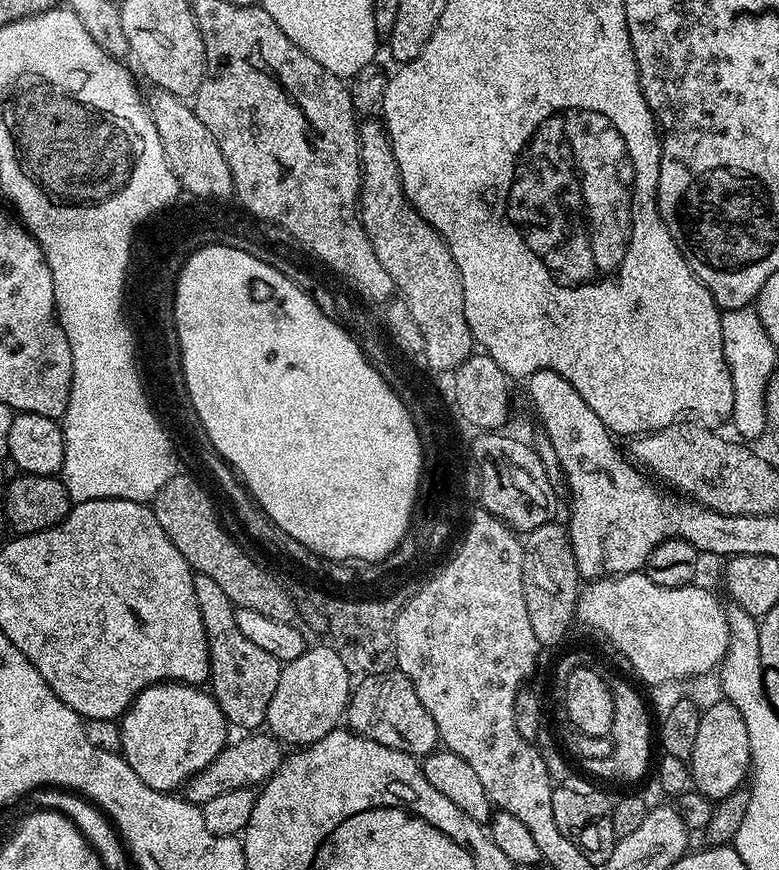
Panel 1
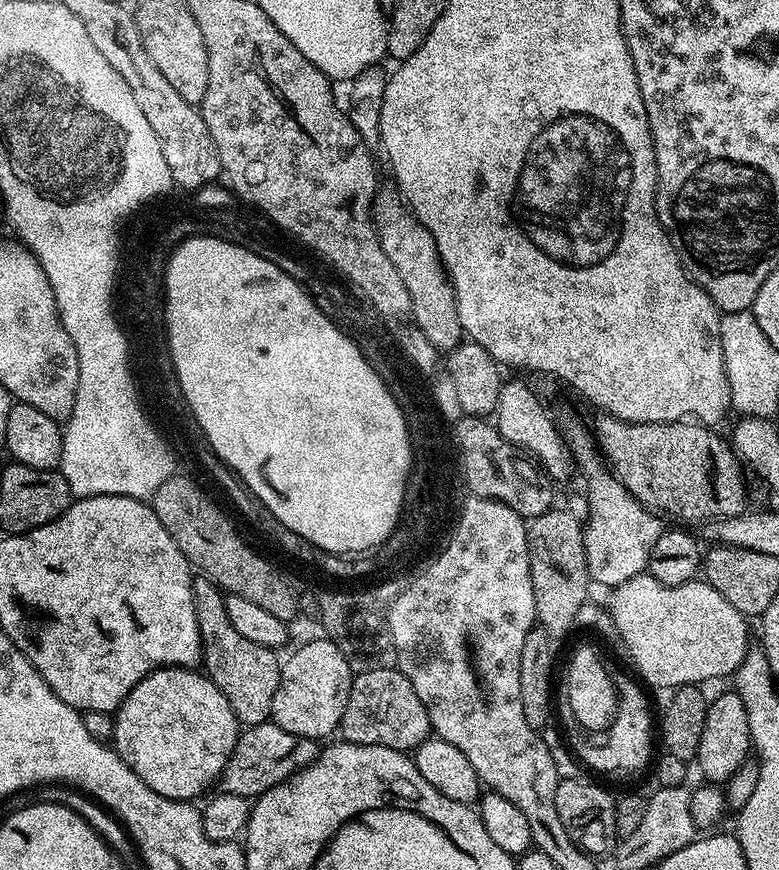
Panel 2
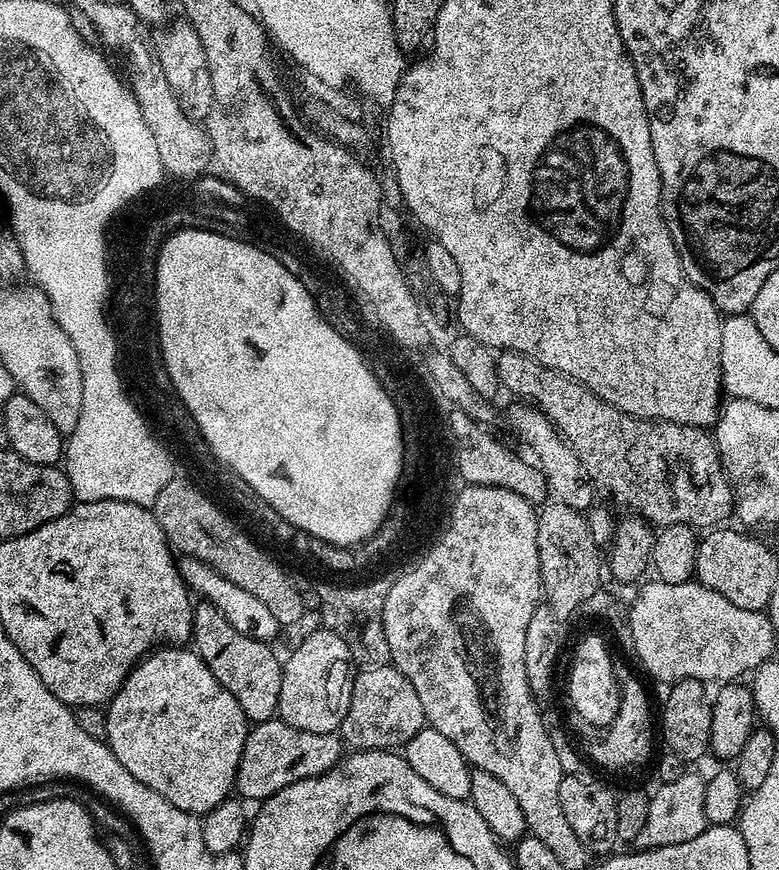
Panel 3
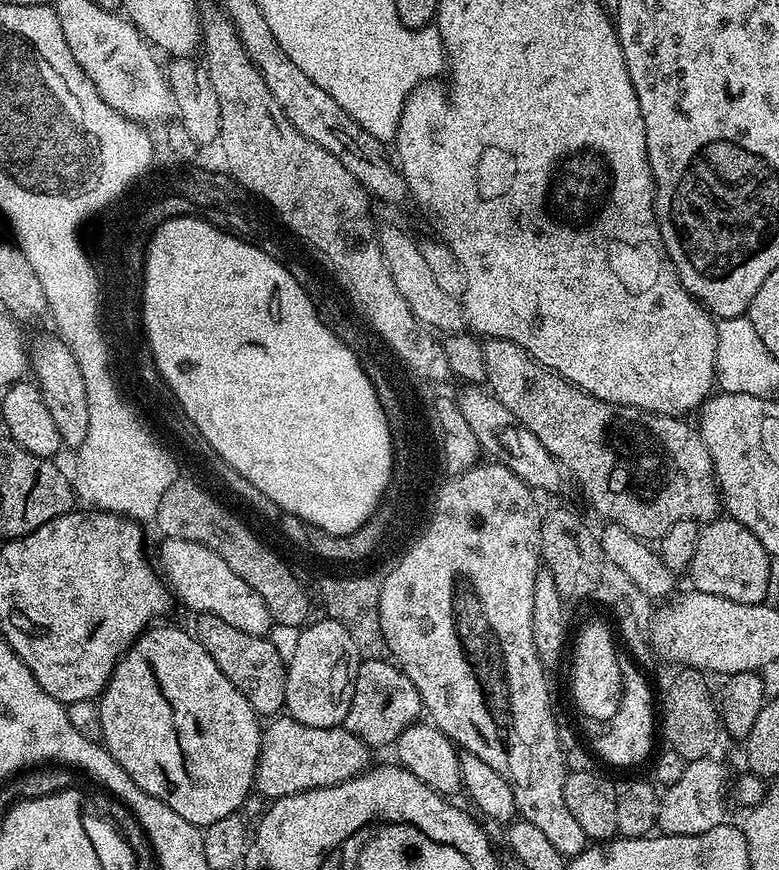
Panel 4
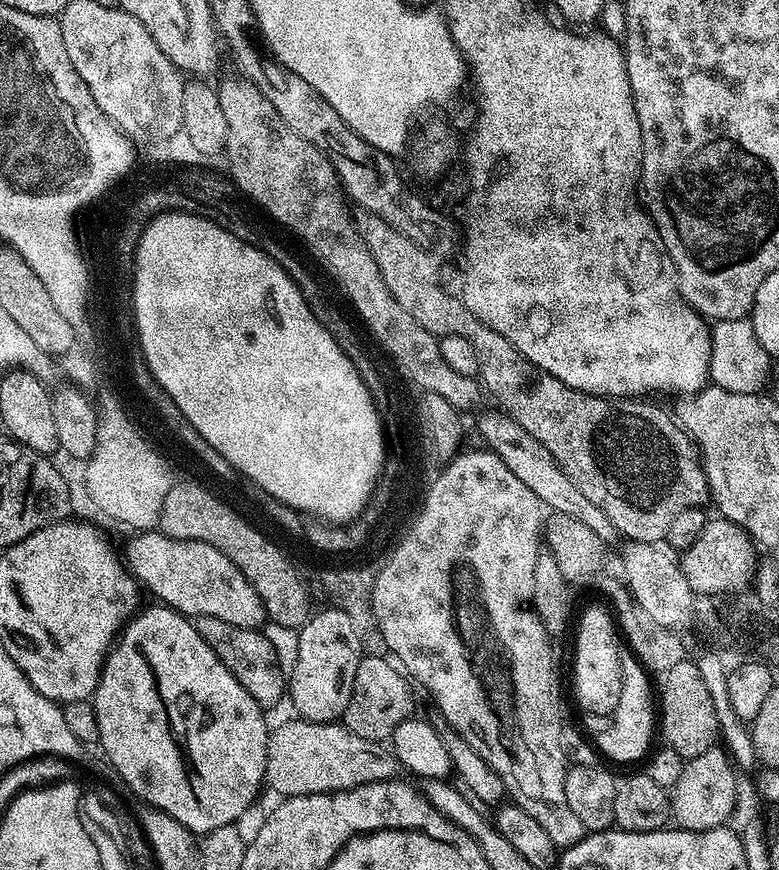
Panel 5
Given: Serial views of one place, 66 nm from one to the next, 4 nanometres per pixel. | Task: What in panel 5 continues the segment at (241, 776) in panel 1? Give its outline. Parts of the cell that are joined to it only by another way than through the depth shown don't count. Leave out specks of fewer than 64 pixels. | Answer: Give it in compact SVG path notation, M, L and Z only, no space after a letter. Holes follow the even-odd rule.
M291 718L285 724L271 729L266 750L266 770L264 779L267 787L277 792L277 797L309 796L323 792L345 792L370 782L397 779L401 771L396 756L381 741L370 738L358 738L354 730L350 730L343 722L319 724L303 718Z

